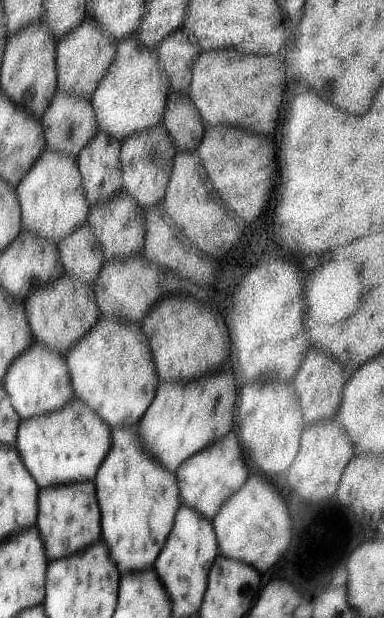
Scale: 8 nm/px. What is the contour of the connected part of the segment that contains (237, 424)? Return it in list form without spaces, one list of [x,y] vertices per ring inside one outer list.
[[[292,380],[264,383],[258,385],[258,388],[258,392],[254,386],[244,386],[238,390],[233,412],[233,431],[248,464],[256,466],[256,470],[264,474],[270,474],[272,478],[274,474],[285,473],[294,462],[306,423],[297,406],[299,398]]]

